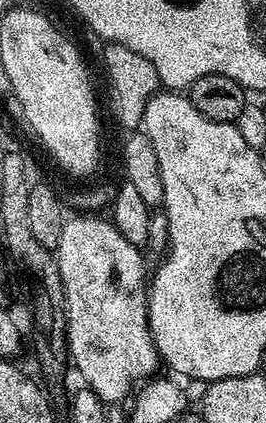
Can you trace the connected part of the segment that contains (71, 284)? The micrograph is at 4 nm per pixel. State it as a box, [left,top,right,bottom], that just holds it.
[53,213,161,405]

